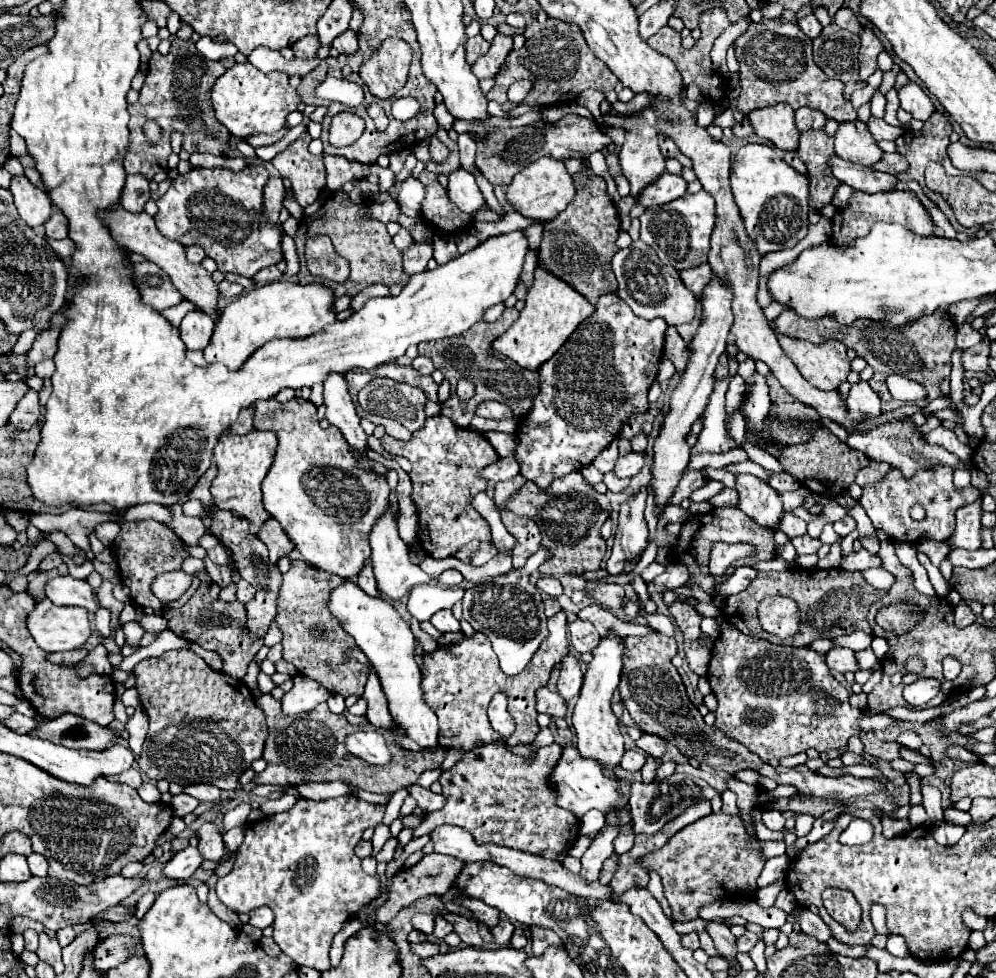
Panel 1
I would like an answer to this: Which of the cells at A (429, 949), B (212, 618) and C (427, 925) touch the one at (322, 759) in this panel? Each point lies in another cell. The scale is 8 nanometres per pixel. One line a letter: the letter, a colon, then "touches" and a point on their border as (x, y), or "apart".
A: apart
B: apart
C: apart

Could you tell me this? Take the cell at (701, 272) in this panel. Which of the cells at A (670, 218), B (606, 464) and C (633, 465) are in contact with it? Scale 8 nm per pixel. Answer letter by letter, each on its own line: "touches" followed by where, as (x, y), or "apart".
A: touches (693, 267)
B: apart
C: apart

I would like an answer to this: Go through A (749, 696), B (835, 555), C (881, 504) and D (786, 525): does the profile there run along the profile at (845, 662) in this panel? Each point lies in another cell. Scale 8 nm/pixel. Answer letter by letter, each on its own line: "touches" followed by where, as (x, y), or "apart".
A: touches (826, 662)
B: apart
C: apart
D: apart

